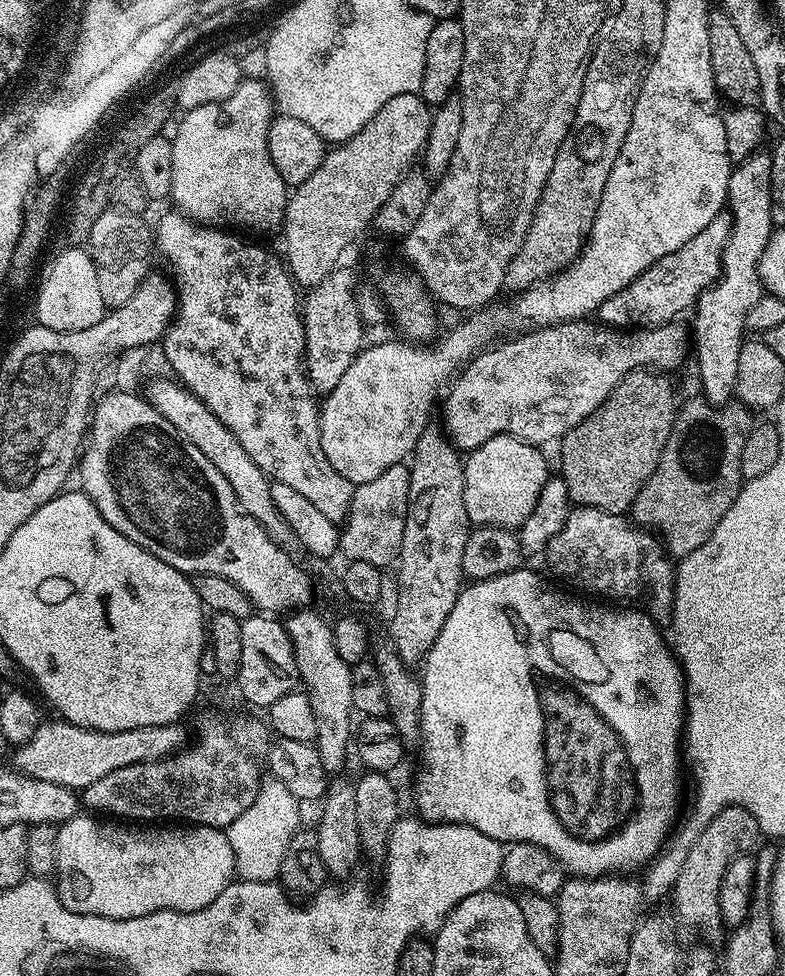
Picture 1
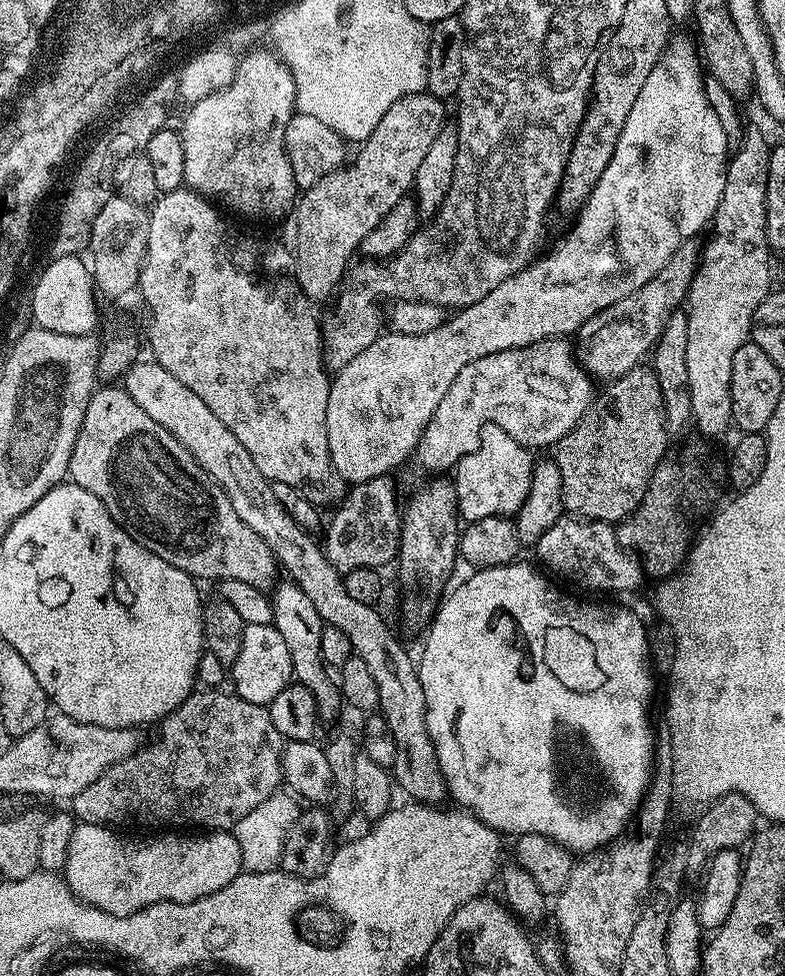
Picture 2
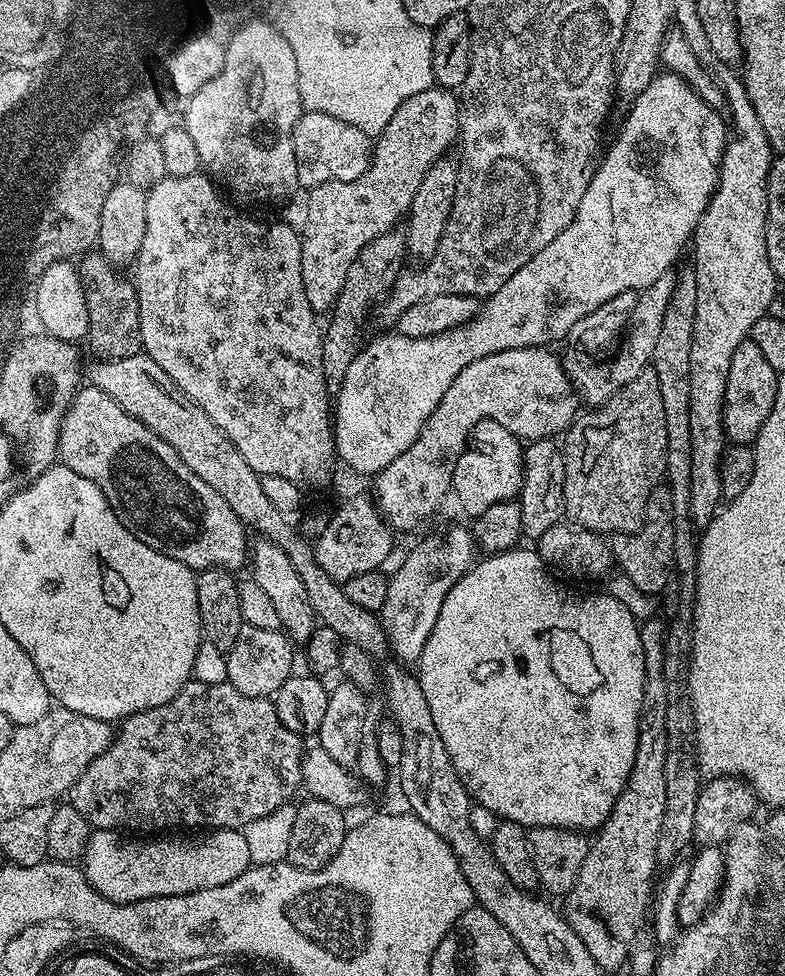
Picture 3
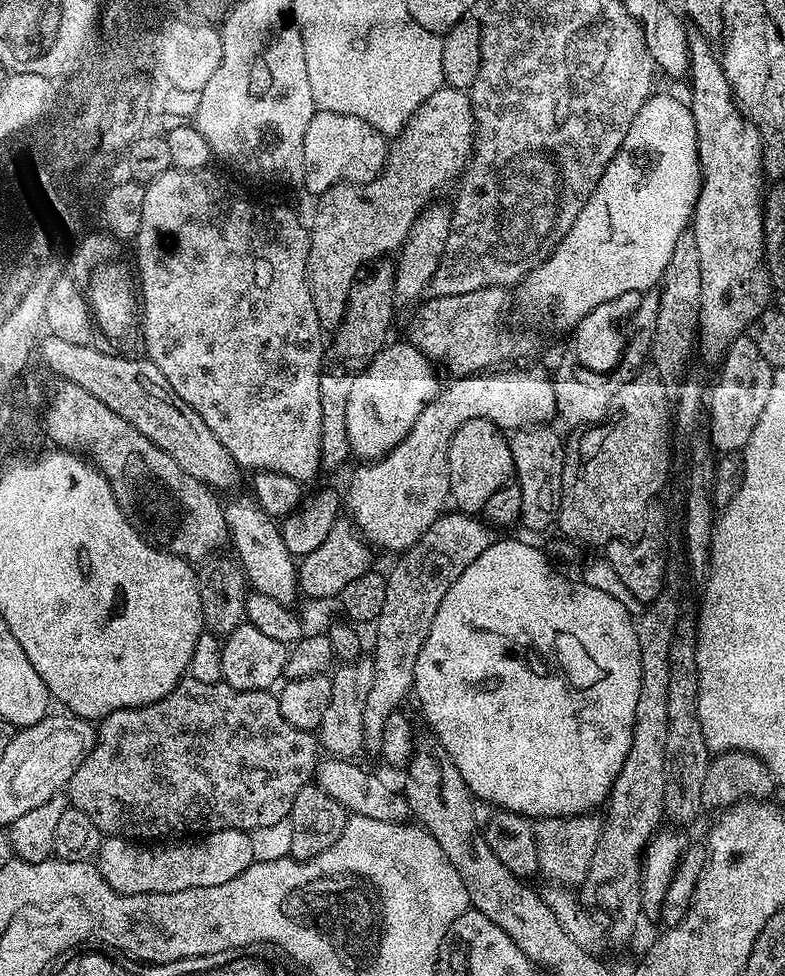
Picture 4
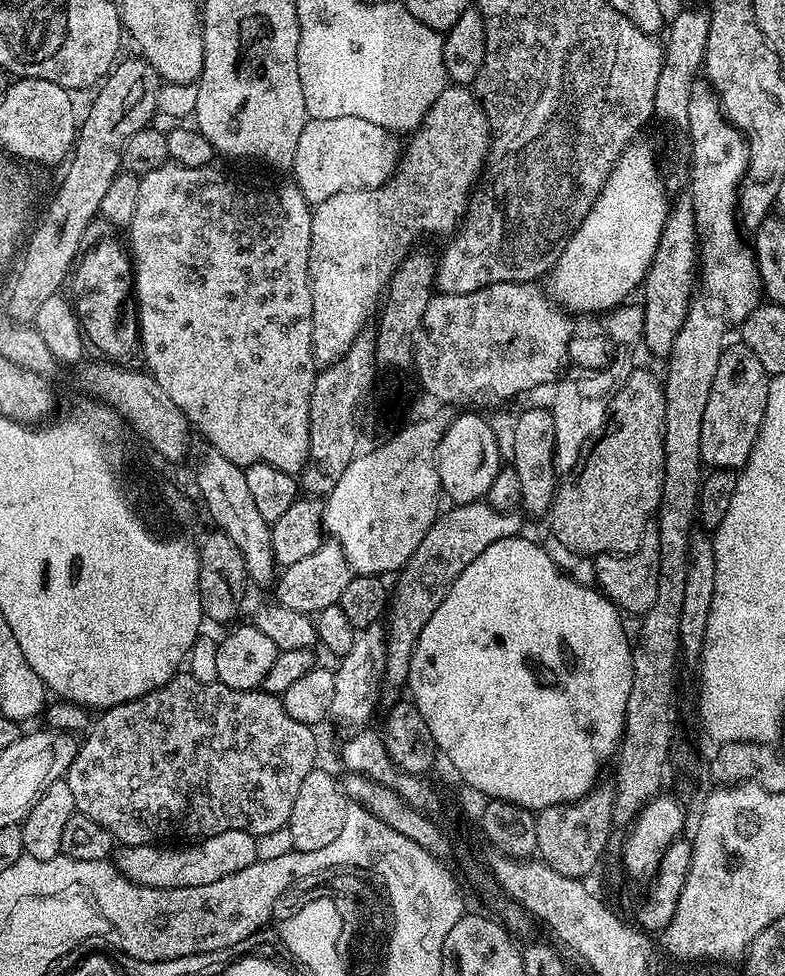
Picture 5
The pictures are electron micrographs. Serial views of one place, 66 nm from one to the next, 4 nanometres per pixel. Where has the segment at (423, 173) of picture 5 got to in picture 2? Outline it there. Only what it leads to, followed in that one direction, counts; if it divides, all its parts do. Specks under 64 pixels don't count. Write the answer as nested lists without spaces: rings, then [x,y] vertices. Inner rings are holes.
[[[426,90],[398,98],[398,102],[382,114],[378,126],[374,126],[374,134],[363,140],[359,145],[360,153],[353,160],[351,157],[347,166],[326,174],[314,182],[314,186],[303,189],[294,208],[297,240],[294,244],[294,271],[296,281],[309,300],[319,302],[328,295],[329,299],[341,287],[349,271],[348,259],[357,255],[362,238],[366,238],[366,234],[370,234],[370,230],[374,230],[374,226],[378,226],[378,222],[382,222],[382,218],[386,218],[386,214],[390,214],[390,210],[394,210],[394,206],[398,206],[398,202],[413,191],[418,165],[422,163],[422,158],[426,158],[434,138],[438,138],[438,130],[445,126],[444,104],[441,97],[432,96]]]

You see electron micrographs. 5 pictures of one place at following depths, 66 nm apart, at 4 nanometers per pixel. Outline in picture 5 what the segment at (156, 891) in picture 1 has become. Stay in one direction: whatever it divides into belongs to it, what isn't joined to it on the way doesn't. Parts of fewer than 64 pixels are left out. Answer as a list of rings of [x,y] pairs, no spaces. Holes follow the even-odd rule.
[[[226,830],[222,834],[203,837],[199,842],[184,842],[181,844],[184,844],[181,848],[168,848],[172,846],[161,846],[159,843],[143,844],[142,846],[134,846],[133,848],[124,846],[115,853],[114,863],[118,871],[121,872],[127,880],[132,880],[136,884],[141,884],[142,886],[154,886],[155,888],[185,888],[186,886],[207,886],[210,882],[218,882],[218,878],[226,878],[226,874],[238,874],[238,870],[246,870],[246,866],[250,866],[255,860],[257,860],[256,837],[250,835],[248,832],[243,832],[242,830]]]

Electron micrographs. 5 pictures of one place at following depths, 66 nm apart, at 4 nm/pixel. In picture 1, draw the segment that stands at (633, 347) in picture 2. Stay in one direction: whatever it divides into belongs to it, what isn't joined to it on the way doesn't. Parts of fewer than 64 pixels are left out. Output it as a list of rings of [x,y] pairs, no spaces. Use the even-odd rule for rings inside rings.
[[[727,211],[719,212],[699,234],[694,234],[686,246],[678,246],[674,254],[658,258],[650,270],[638,274],[630,286],[618,290],[606,302],[602,302],[598,313],[601,325],[611,326],[616,330],[639,330],[656,328],[659,324],[670,324],[677,319],[679,312],[684,312],[695,305],[699,296],[720,277],[720,263],[726,242],[730,238],[732,217]]]

